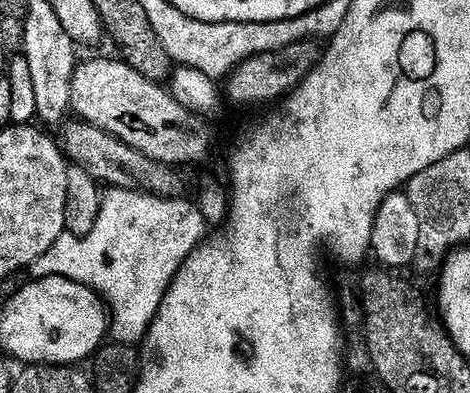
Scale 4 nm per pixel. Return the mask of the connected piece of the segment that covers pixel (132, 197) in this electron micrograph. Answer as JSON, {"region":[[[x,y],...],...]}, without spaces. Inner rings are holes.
{"region":[[[115,187],[109,188],[107,192],[103,194],[97,225],[92,233],[86,237],[76,237],[65,231],[56,240],[54,247],[50,247],[50,251],[34,259],[30,273],[33,278],[65,277],[91,287],[100,294],[110,310],[111,336],[116,336],[124,345],[139,346],[147,337],[148,328],[182,263],[205,240],[206,224],[197,202],[192,199],[184,201],[180,197],[158,197],[143,191]]]}

